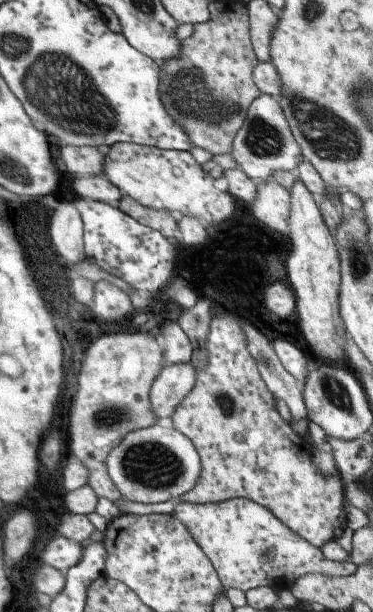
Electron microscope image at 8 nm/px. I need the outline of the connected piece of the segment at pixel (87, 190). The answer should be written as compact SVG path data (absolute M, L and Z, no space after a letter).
M105 175L75 178L71 188L77 198L105 202L110 205L120 205L124 195L113 185Z

